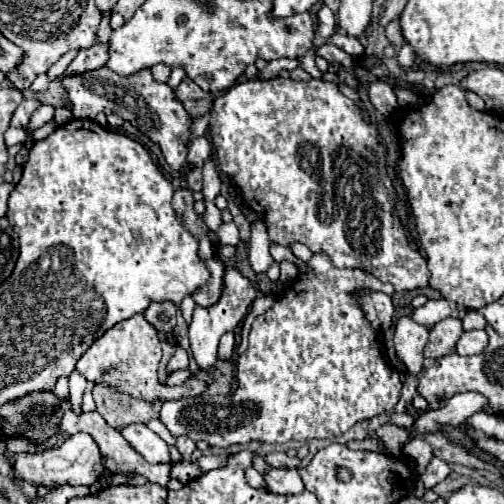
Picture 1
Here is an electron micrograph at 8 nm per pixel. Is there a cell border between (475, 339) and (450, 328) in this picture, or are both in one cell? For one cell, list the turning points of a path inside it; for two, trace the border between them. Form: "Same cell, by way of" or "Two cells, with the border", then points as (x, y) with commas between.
Two cells, with the border (457, 353), (456, 344), (459, 342), (460, 336), (463, 334), (463, 331)

